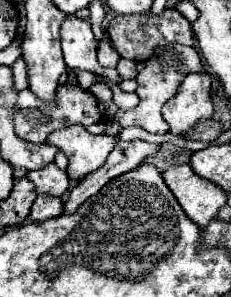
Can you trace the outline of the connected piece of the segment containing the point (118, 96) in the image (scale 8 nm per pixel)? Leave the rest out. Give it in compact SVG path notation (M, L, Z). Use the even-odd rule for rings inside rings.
M99 75L97 77L97 82L103 82L109 86L113 92L113 102L118 108L127 111L139 104L140 98L135 92L125 92L119 88L116 83L113 83L103 76Z

